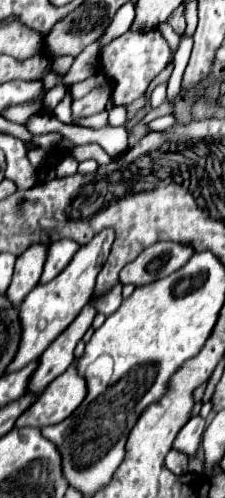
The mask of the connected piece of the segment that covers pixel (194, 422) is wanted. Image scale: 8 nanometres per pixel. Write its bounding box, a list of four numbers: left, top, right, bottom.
[173,417,205,473]

